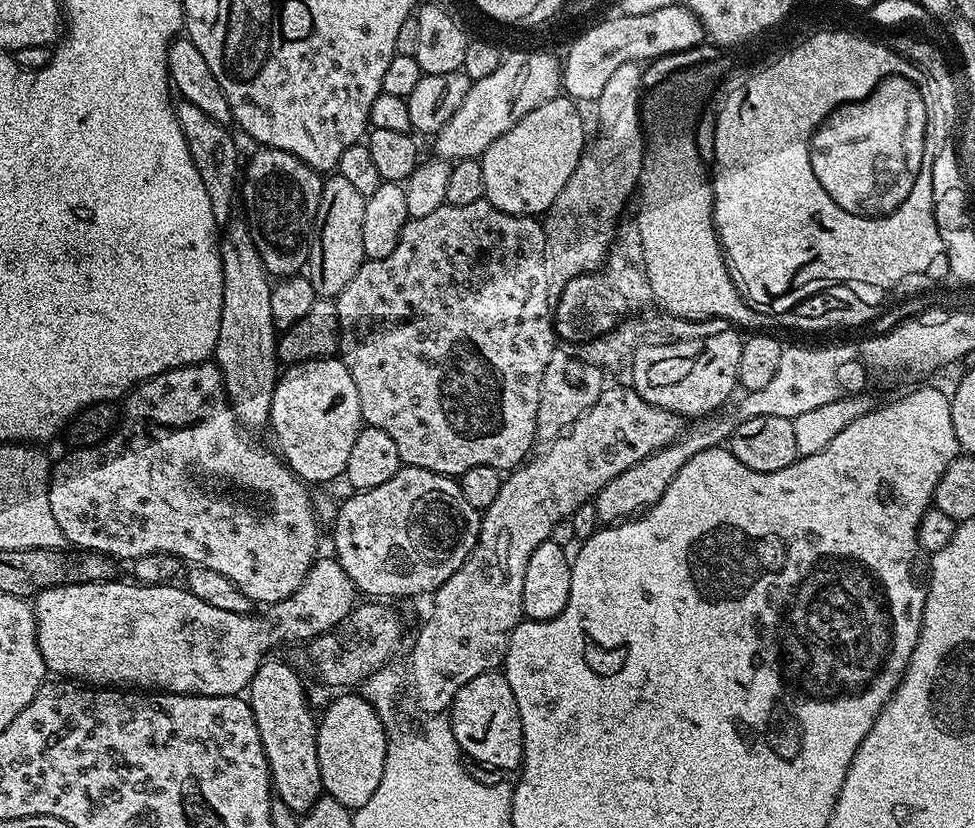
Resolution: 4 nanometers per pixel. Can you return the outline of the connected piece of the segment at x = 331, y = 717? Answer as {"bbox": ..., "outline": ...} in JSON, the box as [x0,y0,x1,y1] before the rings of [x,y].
{"bbox":[318,694,389,810],"outline":[[[340,694],[318,720],[318,770],[322,774],[323,791],[333,796],[342,806],[355,810],[366,806],[378,782],[388,753],[389,733],[384,733],[385,721],[363,695]]]}

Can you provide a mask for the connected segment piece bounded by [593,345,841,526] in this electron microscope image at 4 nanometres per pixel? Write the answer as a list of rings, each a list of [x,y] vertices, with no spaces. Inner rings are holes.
[[[787,345],[783,347],[782,356],[778,360],[778,370],[774,377],[770,378],[769,385],[762,387],[761,390],[743,393],[741,397],[734,412],[735,417],[724,416],[718,420],[717,418],[709,419],[703,423],[706,425],[700,430],[694,430],[690,434],[685,433],[681,439],[656,451],[654,455],[647,456],[641,462],[636,462],[634,466],[630,466],[629,470],[624,470],[616,478],[612,478],[593,501],[597,508],[599,521],[606,526],[619,523],[631,517],[636,505],[644,504],[644,501],[660,500],[678,471],[682,470],[682,466],[694,454],[723,445],[740,422],[756,417],[786,417],[793,420],[809,410],[814,410],[815,407],[840,400],[838,356],[828,355],[824,346],[806,348]]]

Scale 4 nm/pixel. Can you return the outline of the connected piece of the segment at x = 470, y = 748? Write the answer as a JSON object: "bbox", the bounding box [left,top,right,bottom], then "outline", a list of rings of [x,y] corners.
{"bbox":[450,670,524,773],"outline":[[[493,670],[478,674],[478,678],[470,678],[462,690],[452,699],[450,719],[454,738],[458,742],[461,753],[468,756],[480,766],[505,773],[515,773],[524,762],[524,731],[522,718],[518,710],[518,702],[514,698],[514,690],[510,690],[510,682],[503,671]]]}

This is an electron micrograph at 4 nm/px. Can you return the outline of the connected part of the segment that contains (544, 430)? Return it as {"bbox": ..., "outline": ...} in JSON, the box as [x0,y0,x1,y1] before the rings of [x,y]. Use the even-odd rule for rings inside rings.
{"bbox":[536,350,605,442],"outline":[[[563,350],[553,352],[550,362],[546,362],[546,374],[542,374],[542,386],[538,390],[538,418],[536,419],[536,439],[551,442],[564,435],[574,421],[582,418],[598,402],[605,390],[605,369],[582,361],[579,355]]]}

